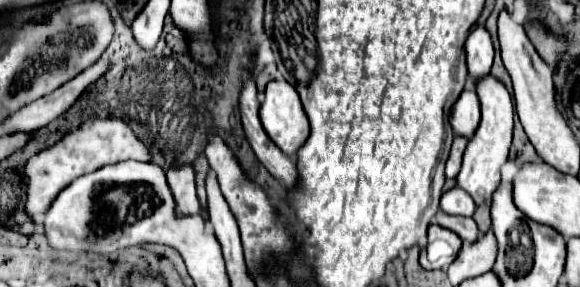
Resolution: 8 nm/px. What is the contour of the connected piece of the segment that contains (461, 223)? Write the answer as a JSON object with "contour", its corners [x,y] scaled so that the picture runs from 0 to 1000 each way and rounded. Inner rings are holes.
{"contour":[[[757,732],[757,746],[750,746],[750,774],[764,794],[774,794],[781,801],[784,815],[795,822],[798,843],[812,850],[819,843],[819,829],[826,829],[826,801],[822,801],[822,780],[816,760],[798,760],[798,753],[774,753],[774,746],[764,746]]]}

